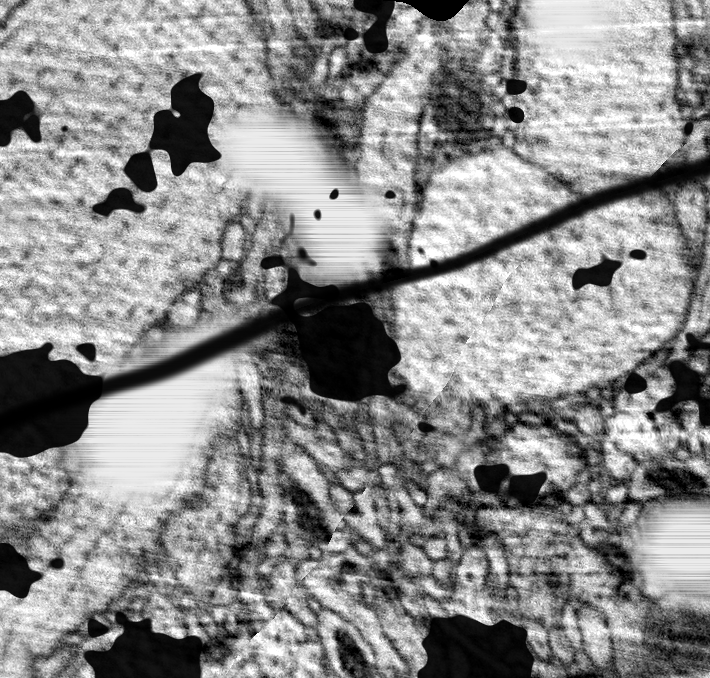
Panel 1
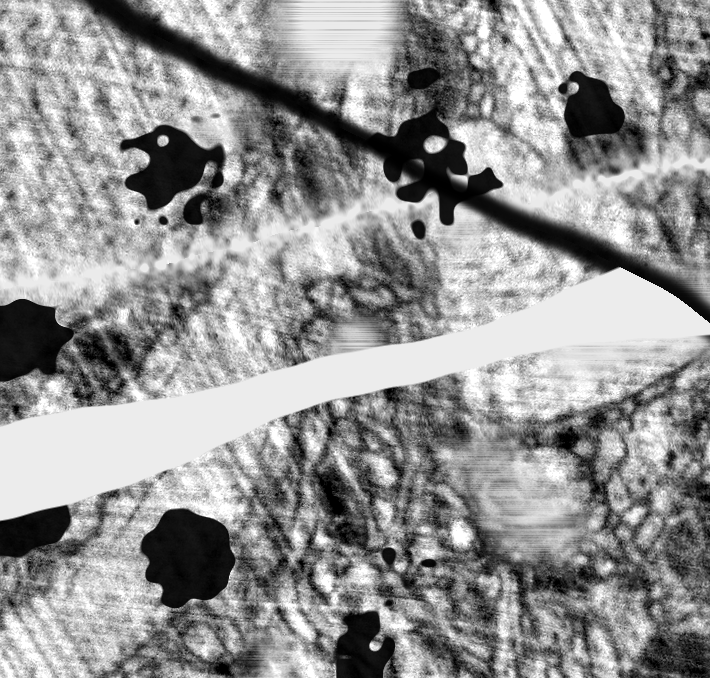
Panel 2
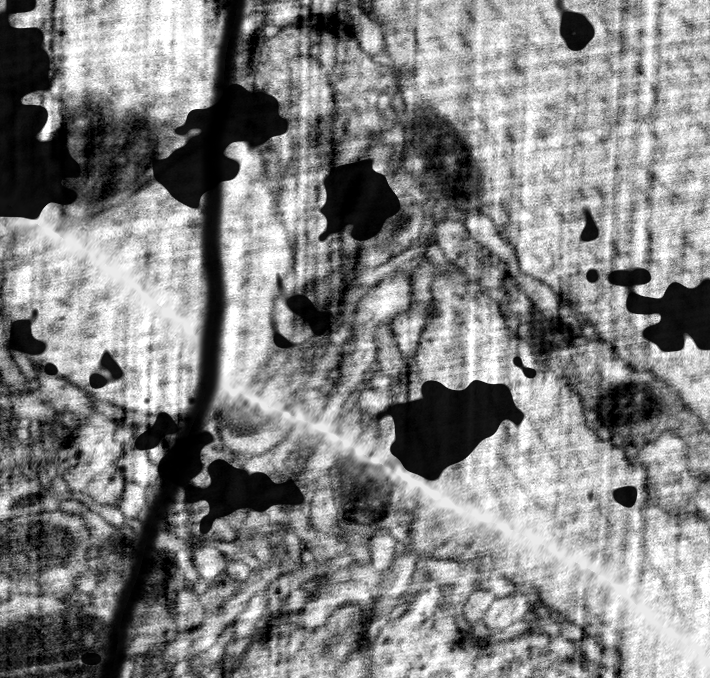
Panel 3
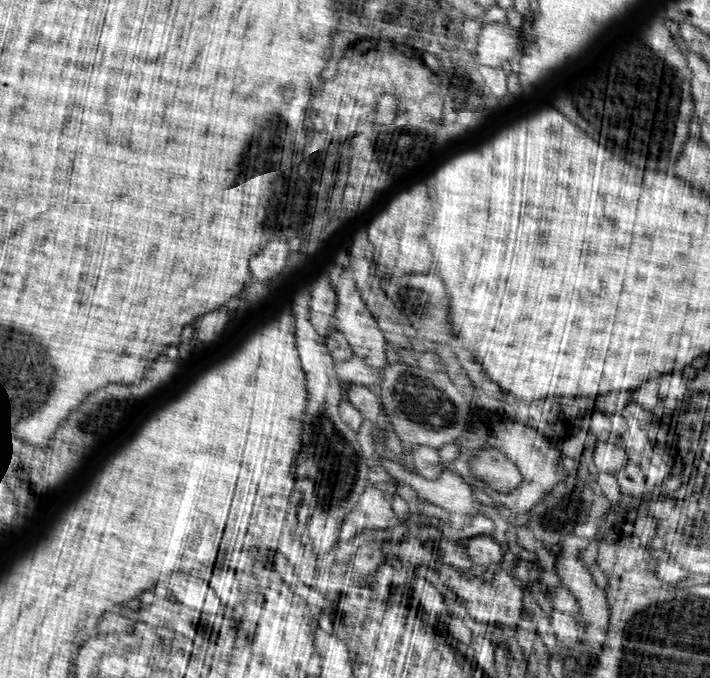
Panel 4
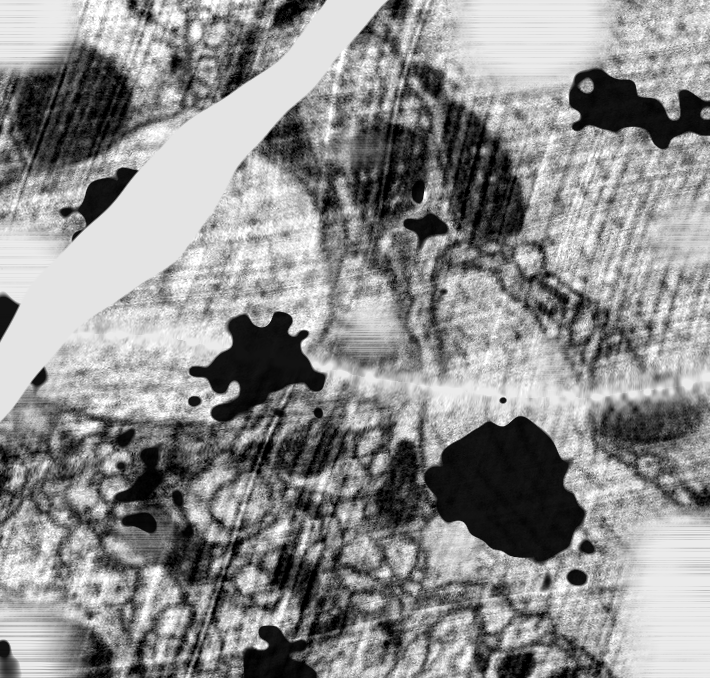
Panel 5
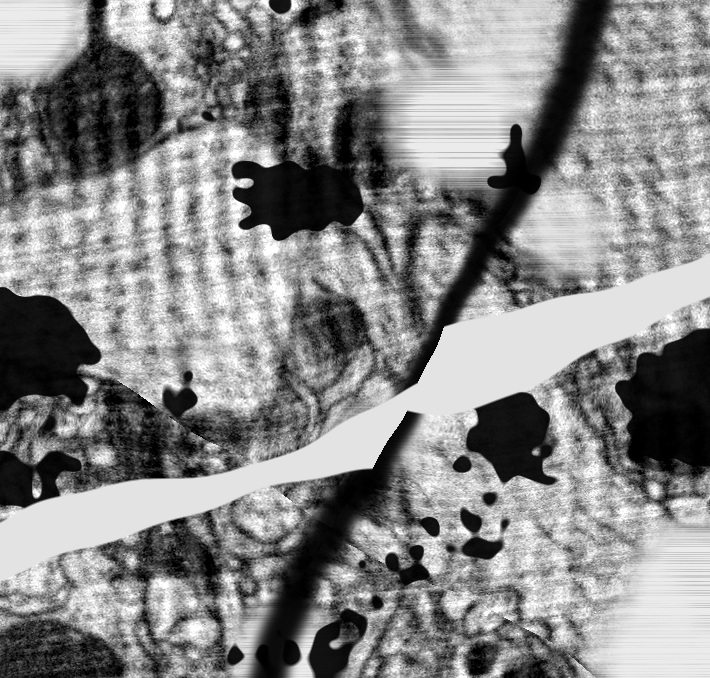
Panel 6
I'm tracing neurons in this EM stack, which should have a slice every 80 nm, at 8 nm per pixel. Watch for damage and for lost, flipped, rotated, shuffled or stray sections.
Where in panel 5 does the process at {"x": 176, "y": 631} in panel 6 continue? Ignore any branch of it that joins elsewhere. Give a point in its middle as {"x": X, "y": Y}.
{"x": 172, "y": 623}

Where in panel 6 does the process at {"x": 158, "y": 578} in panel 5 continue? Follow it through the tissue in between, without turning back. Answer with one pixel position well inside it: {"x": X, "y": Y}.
{"x": 169, "y": 596}

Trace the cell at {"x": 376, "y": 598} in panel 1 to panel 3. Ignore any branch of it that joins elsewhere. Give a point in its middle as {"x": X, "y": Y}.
{"x": 287, "y": 670}

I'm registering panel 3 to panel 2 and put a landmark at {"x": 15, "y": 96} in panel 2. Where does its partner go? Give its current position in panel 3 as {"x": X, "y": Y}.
{"x": 696, "y": 151}

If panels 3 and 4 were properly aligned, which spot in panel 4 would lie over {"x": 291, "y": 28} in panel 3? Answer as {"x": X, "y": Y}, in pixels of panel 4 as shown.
{"x": 403, "y": 56}

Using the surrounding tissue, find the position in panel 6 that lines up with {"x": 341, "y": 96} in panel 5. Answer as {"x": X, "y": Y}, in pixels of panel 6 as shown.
{"x": 338, "y": 70}

